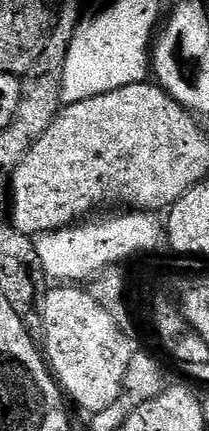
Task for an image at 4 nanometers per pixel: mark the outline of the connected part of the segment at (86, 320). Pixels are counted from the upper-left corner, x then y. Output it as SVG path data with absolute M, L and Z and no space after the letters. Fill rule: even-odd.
M54 286L45 293L40 311L41 343L58 387L87 414L108 410L120 398L128 362L132 362L135 354L135 349L130 348L131 337L121 332L106 309L82 286Z

